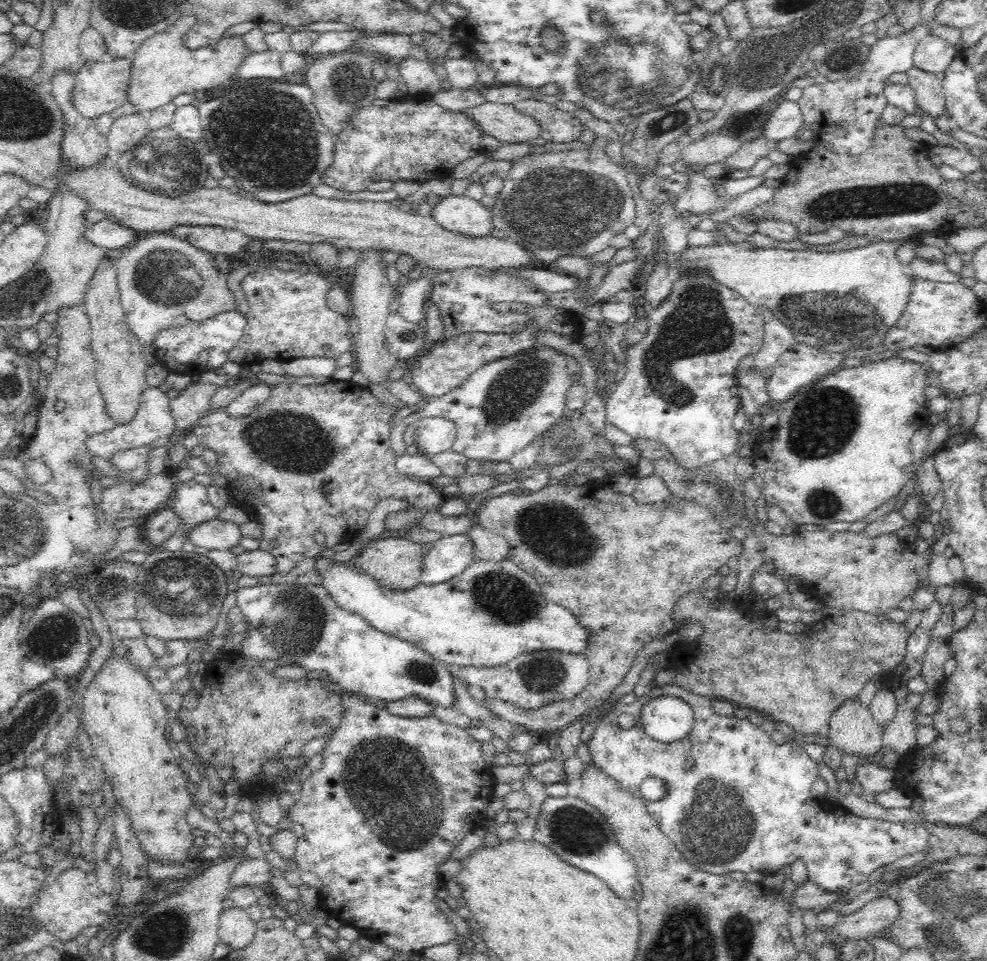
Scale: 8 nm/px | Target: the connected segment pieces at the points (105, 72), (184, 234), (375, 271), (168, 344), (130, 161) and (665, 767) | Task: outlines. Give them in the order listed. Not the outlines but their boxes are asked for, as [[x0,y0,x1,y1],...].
[[72,58,132,119],[170,226,250,258],[350,249,397,387],[151,310,247,376],[115,126,209,197],[587,684,930,896]]

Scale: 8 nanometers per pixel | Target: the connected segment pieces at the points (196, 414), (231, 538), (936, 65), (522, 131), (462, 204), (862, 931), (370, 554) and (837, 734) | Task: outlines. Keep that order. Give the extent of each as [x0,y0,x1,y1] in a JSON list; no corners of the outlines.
[[169,382,219,431],[186,517,242,550],[912,34,958,74],[462,101,541,144],[431,196,493,237],[831,895,900,940],[352,534,424,590],[829,699,884,756]]

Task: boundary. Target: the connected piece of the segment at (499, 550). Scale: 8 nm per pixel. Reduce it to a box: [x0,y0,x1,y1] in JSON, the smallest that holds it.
[466,520,510,562]

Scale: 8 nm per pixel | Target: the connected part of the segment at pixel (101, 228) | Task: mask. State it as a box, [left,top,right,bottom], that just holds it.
[84,218,140,250]

